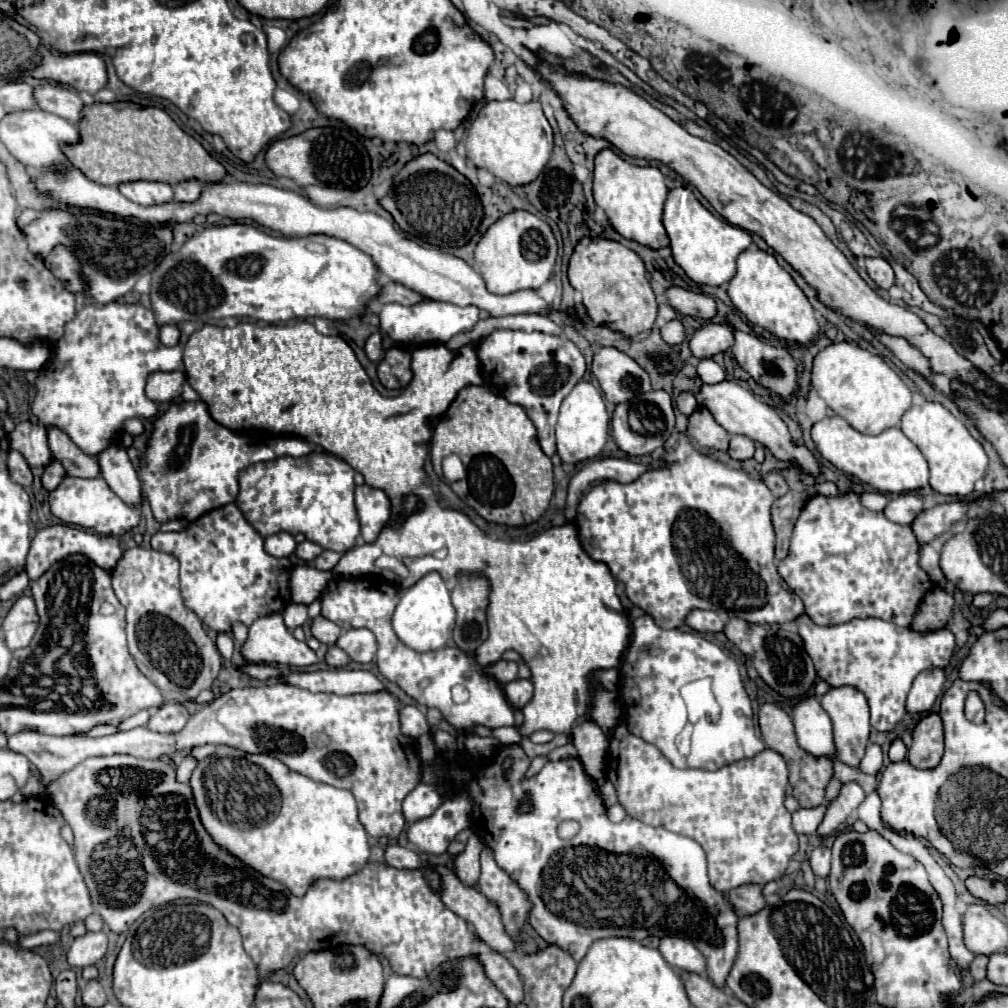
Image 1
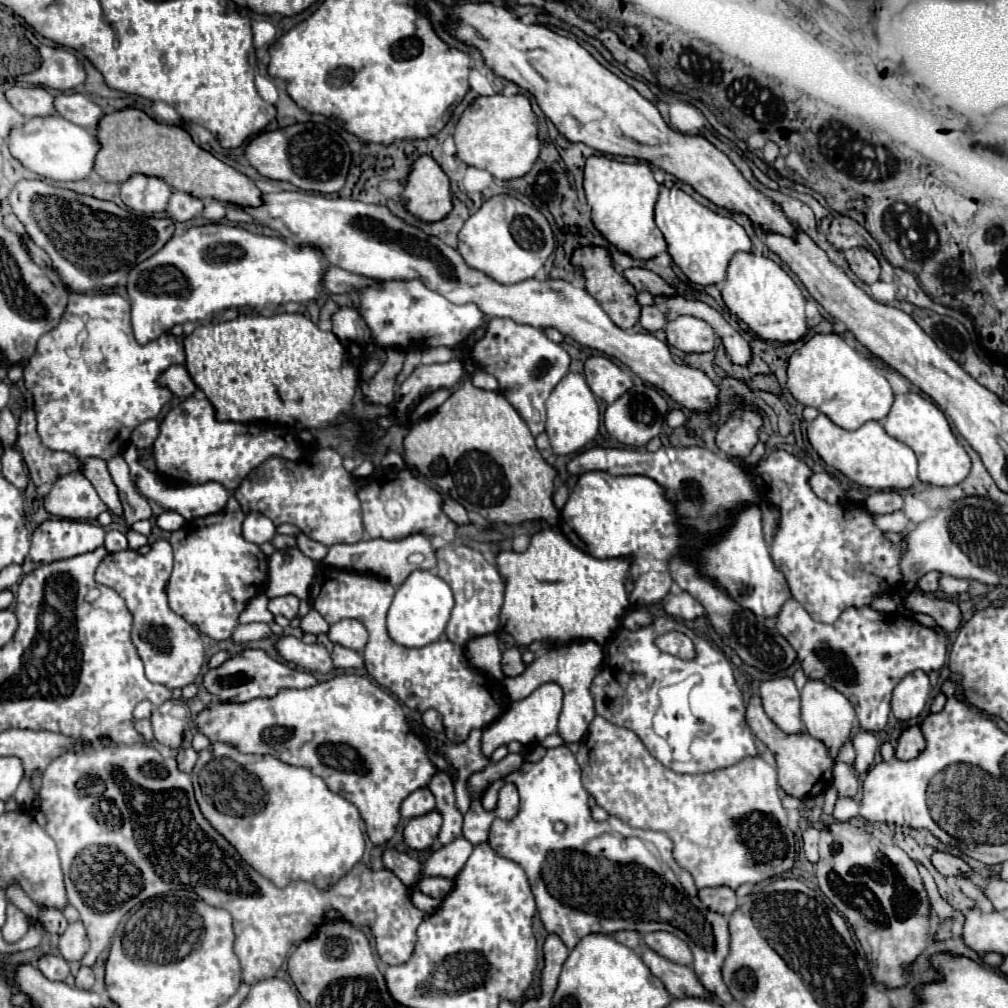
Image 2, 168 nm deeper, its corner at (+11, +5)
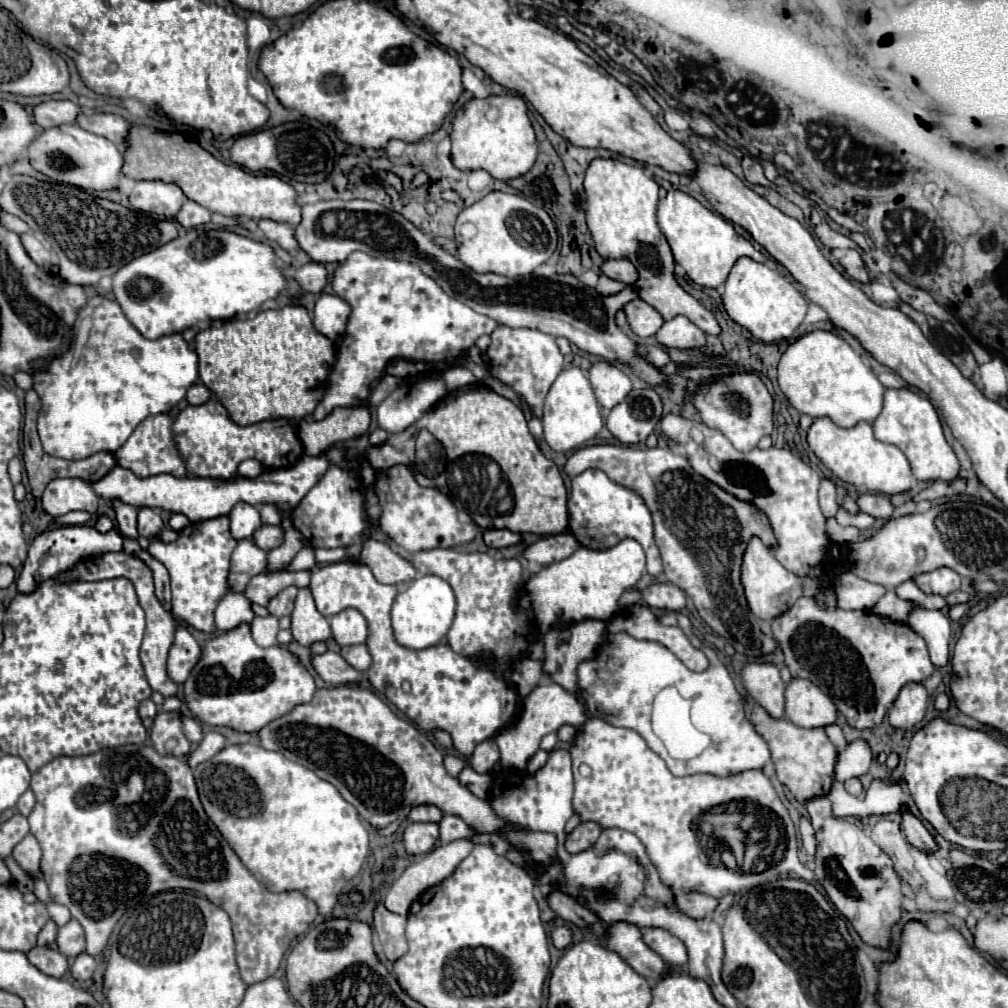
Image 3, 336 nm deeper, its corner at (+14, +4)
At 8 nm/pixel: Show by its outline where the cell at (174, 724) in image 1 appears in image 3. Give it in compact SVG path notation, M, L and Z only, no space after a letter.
M159 710L157 716L155 716L155 722L153 722L153 728L151 728L151 740L153 740L153 746L155 746L155 750L159 754L167 754L165 744L169 740L177 740L175 748L171 750L173 756L179 752L181 758L183 758L183 756L187 756L191 752L191 744L183 734L183 724L181 724L179 712Z

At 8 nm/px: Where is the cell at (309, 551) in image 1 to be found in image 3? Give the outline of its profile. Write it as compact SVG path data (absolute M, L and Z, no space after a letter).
M261 524L261 528L257 528L257 532L253 534L253 542L269 552L273 548L277 548L281 542L283 542L283 530L277 528L277 526L269 526L269 524Z

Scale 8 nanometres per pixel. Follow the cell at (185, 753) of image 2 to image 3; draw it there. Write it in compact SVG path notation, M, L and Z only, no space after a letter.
M207 732L205 738L201 740L201 744L189 754L187 764L191 768L195 768L197 764L213 758L221 748L225 748L225 744L227 744L227 738L223 734L219 734L219 732Z

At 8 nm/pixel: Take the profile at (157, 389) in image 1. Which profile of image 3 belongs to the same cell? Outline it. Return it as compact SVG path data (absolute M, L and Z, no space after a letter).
M201 382L195 384L195 386L191 386L189 392L187 392L189 404L205 404L209 398L211 398L211 392L209 392L209 388L207 388L205 384L201 384Z

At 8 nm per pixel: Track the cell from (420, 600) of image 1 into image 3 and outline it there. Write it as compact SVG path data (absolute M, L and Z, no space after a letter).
M419 576L413 580L413 584L397 594L391 610L391 620L393 620L393 630L395 638L401 646L405 648L429 648L439 644L455 616L455 594L451 586L439 578L439 576Z

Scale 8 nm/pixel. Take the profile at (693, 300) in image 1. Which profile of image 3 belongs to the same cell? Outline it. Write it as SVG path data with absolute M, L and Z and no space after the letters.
M625 258L621 260L605 260L601 264L601 272L613 280L619 280L627 286L631 286L637 280L637 270L633 268L633 264Z

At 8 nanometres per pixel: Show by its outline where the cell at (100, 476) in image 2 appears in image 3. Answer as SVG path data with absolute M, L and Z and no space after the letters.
M113 500L113 508L117 512L117 528L125 538L137 538L137 508L123 504L121 500Z

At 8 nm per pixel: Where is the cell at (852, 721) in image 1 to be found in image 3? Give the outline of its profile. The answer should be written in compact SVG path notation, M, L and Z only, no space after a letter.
M793 678L785 688L785 718L801 728L835 724L837 708L811 680Z

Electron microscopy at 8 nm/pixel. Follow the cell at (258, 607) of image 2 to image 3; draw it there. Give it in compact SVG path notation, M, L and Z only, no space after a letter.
M227 592L215 608L215 624L217 630L231 630L237 628L243 622L251 622L255 618L253 610L251 610L251 602L247 600L245 594L237 594L237 592Z

